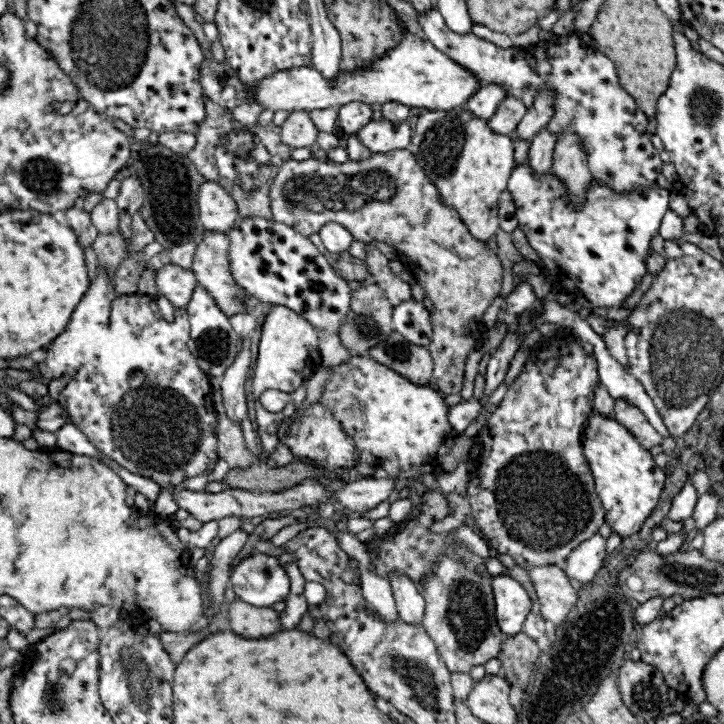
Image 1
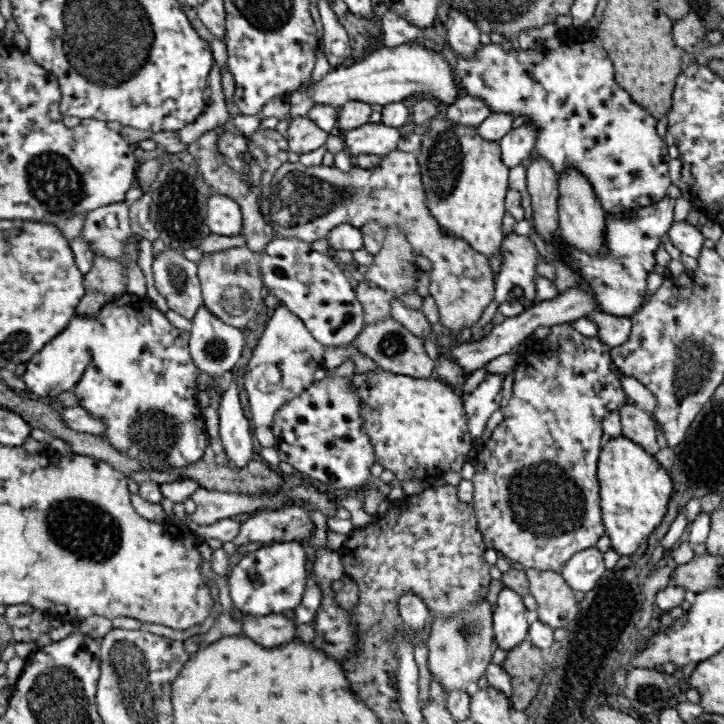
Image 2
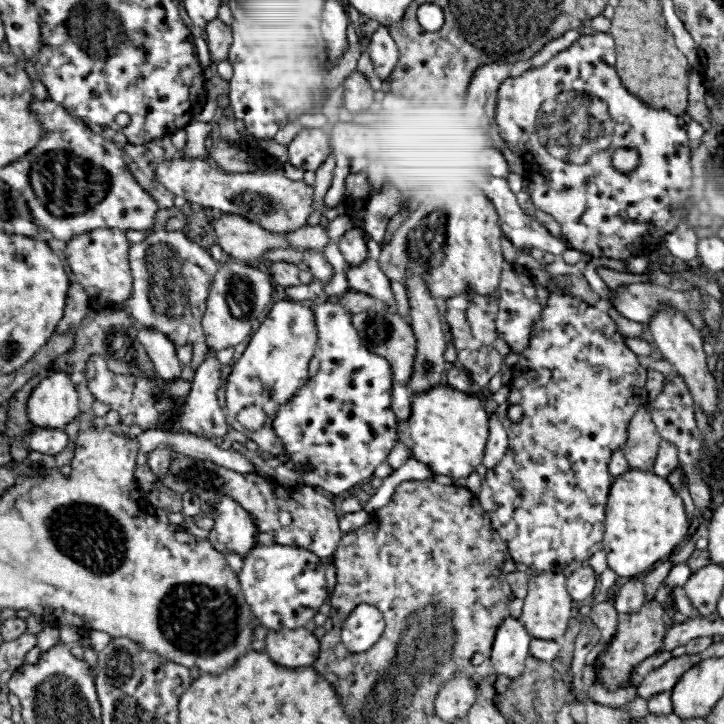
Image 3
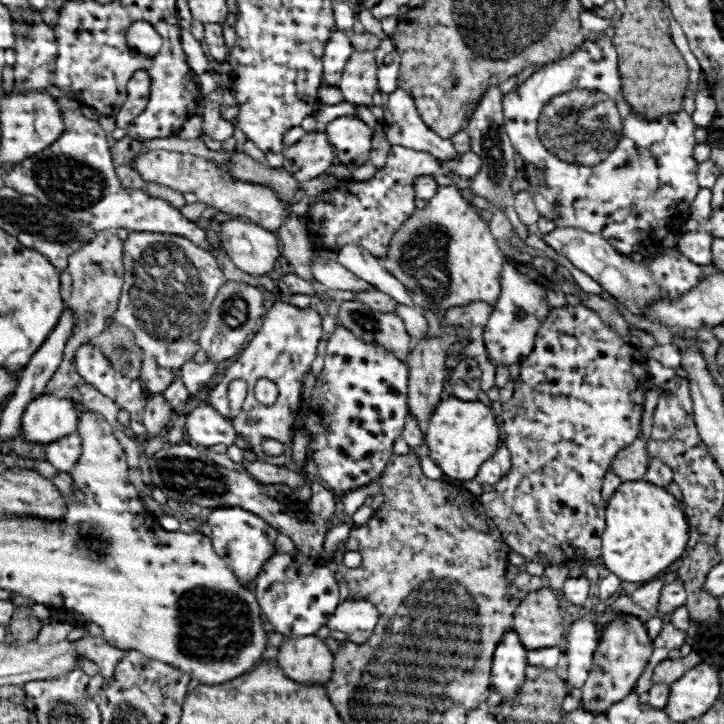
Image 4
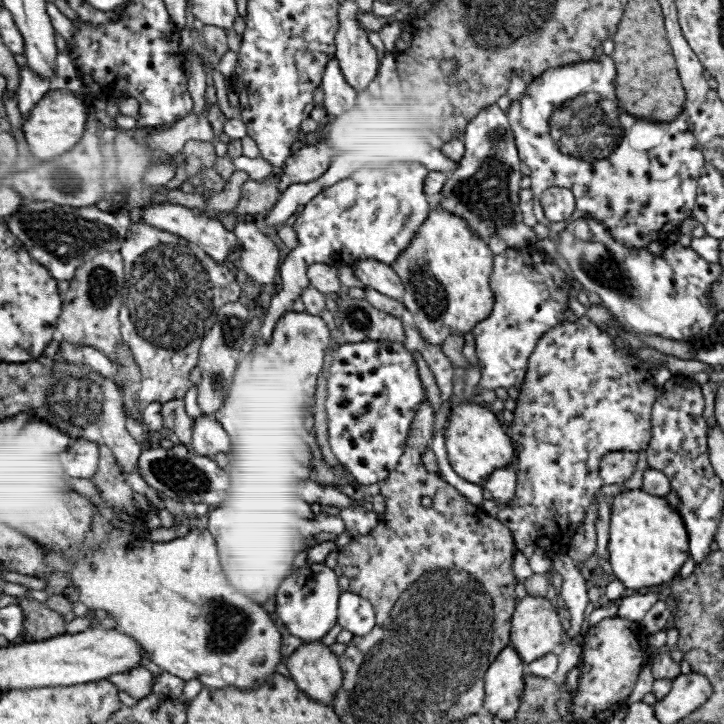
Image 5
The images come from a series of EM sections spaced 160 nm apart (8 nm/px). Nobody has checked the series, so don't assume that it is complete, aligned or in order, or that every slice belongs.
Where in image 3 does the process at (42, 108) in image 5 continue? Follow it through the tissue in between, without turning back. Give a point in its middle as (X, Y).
(7, 131)

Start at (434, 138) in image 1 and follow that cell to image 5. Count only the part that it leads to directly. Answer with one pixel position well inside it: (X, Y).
(446, 271)

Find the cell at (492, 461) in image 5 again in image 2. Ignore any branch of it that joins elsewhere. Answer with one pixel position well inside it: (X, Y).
(417, 429)

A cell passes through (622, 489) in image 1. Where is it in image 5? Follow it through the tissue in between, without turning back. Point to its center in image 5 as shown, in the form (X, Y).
(648, 542)

